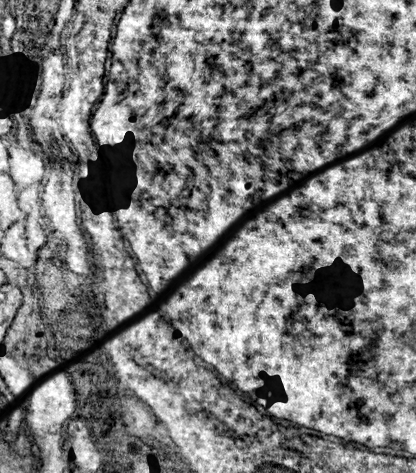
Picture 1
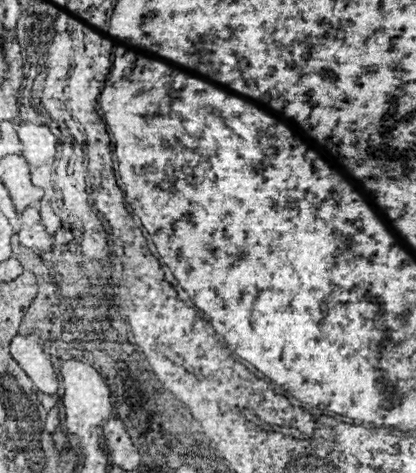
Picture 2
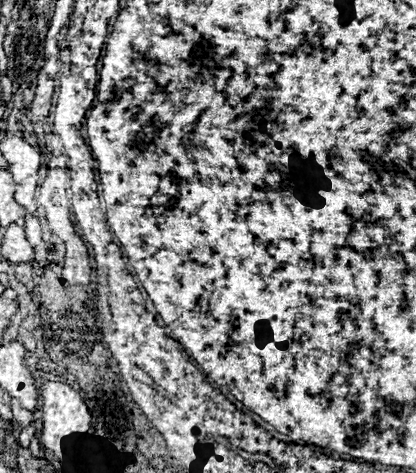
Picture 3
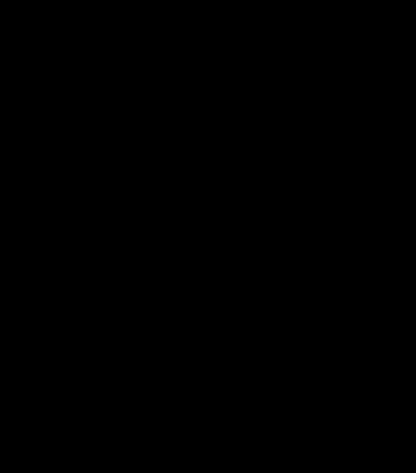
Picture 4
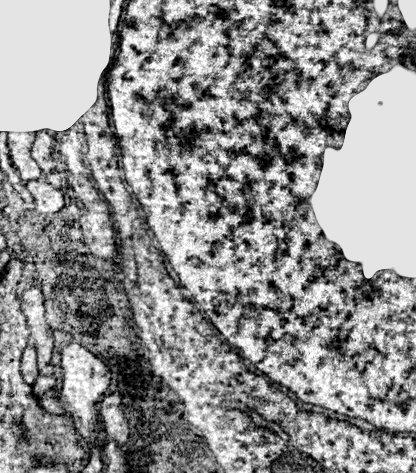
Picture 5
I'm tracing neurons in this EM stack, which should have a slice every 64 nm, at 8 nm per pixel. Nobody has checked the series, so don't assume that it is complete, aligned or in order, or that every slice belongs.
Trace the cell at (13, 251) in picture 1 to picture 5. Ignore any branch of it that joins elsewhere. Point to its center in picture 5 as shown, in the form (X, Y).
(48, 200)

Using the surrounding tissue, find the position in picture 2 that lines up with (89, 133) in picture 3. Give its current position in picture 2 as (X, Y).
(104, 109)

